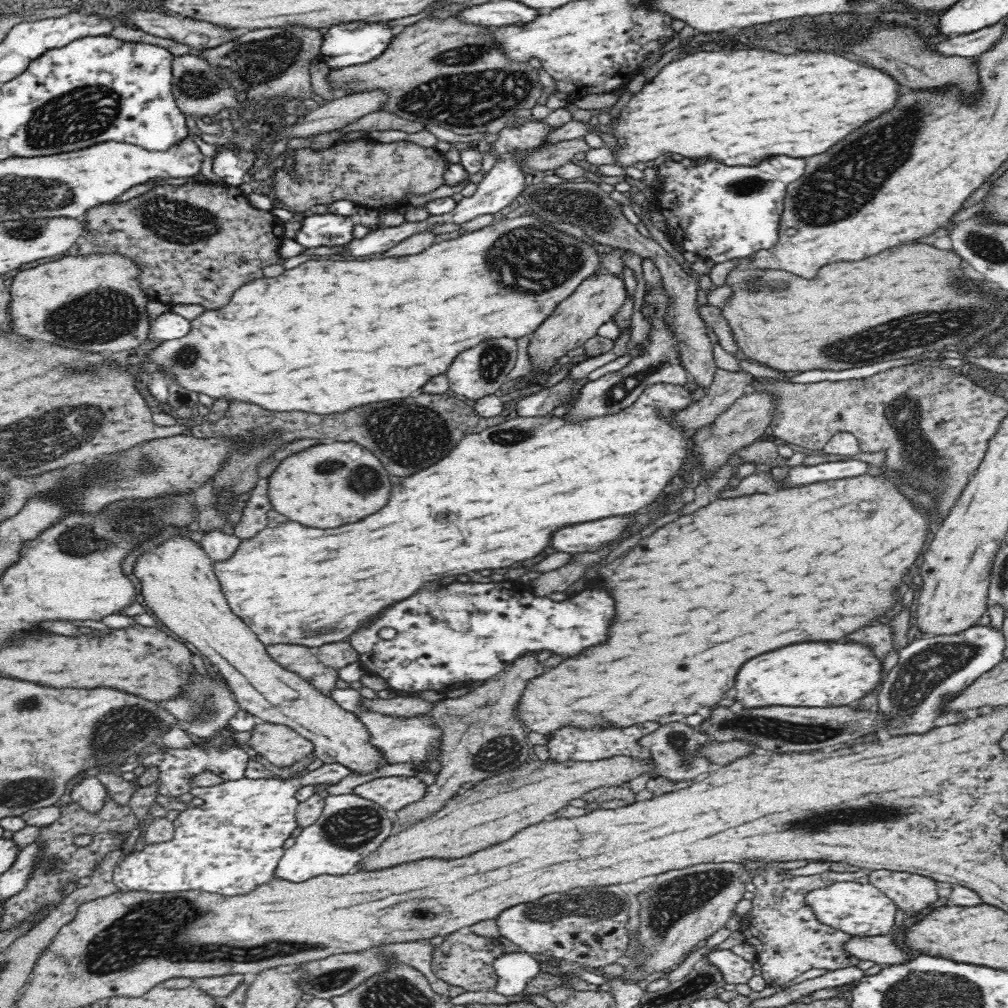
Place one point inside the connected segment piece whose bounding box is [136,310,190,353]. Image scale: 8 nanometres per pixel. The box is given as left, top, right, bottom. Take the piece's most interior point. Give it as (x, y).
(168, 325)

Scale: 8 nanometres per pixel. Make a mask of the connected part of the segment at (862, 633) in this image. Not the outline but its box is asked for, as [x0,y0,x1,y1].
[844,624,893,663]

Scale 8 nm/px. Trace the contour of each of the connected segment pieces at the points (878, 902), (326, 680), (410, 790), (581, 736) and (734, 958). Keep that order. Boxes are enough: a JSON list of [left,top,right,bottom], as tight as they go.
[[807,881,897,936],[267,644,341,693],[354,775,427,811],[548,722,661,761],[707,950,756,984]]

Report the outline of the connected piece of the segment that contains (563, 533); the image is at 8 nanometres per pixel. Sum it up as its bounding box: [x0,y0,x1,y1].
[550,516,630,552]

